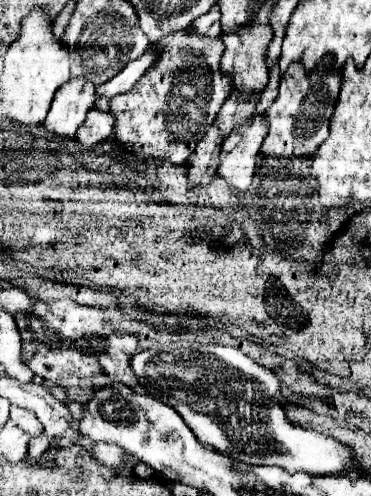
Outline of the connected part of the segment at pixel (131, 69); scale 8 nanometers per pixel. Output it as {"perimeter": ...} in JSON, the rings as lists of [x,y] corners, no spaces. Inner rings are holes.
{"perimeter":[[[150,44],[148,46],[148,52],[144,52],[144,56],[140,56],[140,60],[134,60],[134,62],[128,62],[112,80],[108,80],[106,84],[98,86],[96,88],[96,98],[100,96],[106,96],[106,98],[112,98],[120,92],[126,92],[128,88],[132,88],[132,84],[142,76],[142,72],[152,64],[156,52],[160,50],[158,44]]]}

